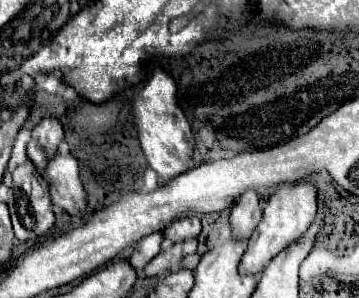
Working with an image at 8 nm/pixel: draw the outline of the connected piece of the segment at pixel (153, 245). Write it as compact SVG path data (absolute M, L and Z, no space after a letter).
M154 232L154 234L142 238L142 240L138 242L138 246L134 248L132 256L130 256L130 264L132 264L138 272L142 272L142 268L160 252L162 240L164 240L164 234L162 234L162 232Z

